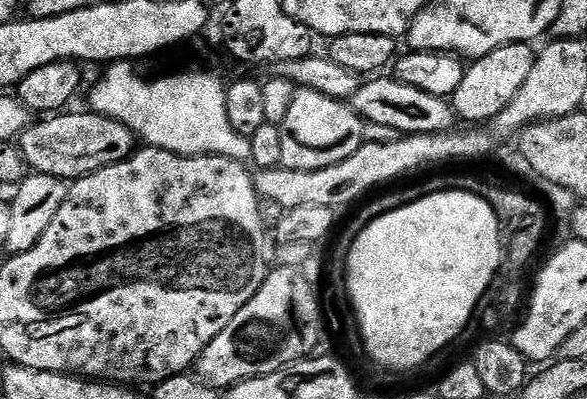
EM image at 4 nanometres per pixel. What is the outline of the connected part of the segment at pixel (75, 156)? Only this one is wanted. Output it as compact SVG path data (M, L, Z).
M89 109L65 113L50 113L39 121L31 122L16 140L23 164L31 172L51 175L63 181L73 181L96 173L113 163L133 155L136 136L133 131L112 117L104 117Z

